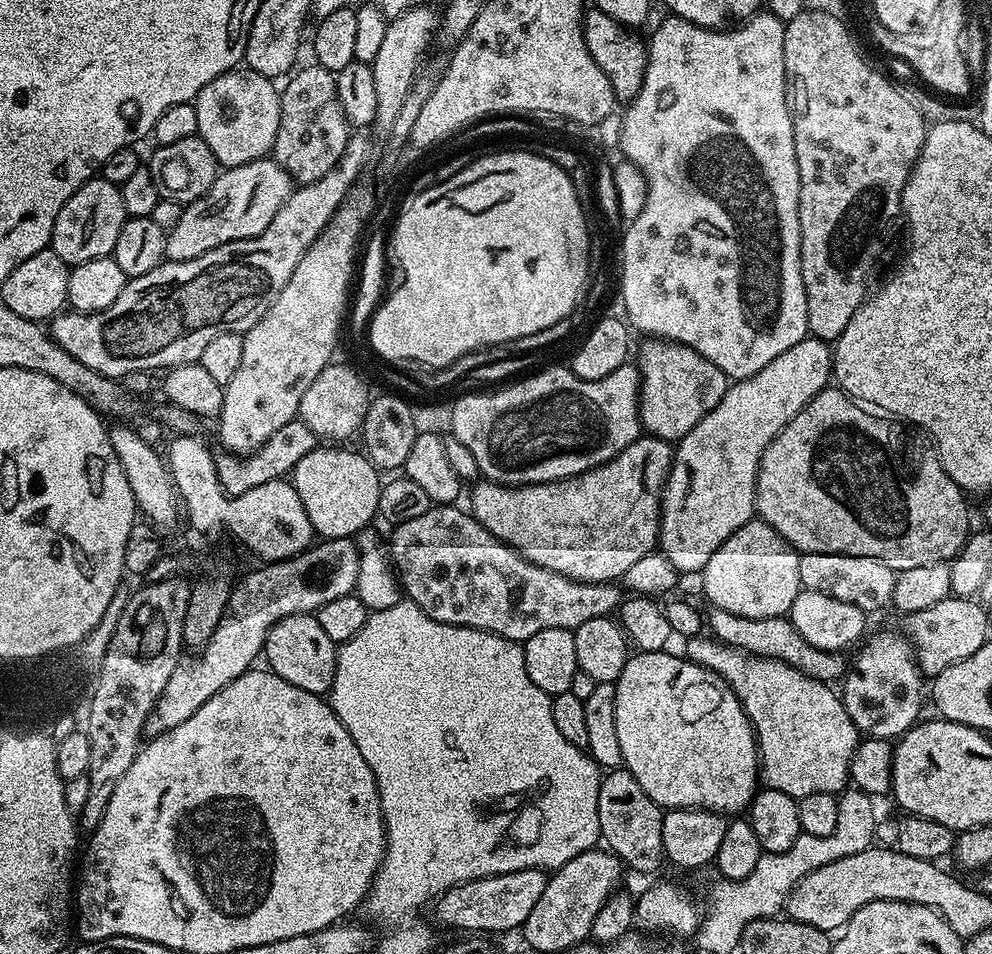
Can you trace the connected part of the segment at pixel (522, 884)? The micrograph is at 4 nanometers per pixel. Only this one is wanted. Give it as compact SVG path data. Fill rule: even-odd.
M523 868L514 870L510 874L487 876L481 880L471 880L451 888L436 897L430 905L433 925L441 924L444 928L461 928L464 934L492 934L488 932L512 932L523 929L526 918L530 918L530 910L534 910L538 898L542 898L542 890L546 890L549 873L542 868Z

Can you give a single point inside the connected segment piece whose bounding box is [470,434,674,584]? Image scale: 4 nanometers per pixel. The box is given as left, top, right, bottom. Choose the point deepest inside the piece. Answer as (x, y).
(592, 527)

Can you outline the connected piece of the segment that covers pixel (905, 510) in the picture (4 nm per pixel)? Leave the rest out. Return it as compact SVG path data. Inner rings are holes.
M829 386L823 388L806 406L802 406L800 413L772 439L770 446L766 446L756 475L755 515L771 526L797 553L846 554L858 558L878 558L878 562L886 562L886 566L890 566L893 572L898 573L914 570L914 566L943 564L959 555L960 549L970 535L968 504L964 500L967 500L965 493L948 477L931 439L923 431L905 426L899 419L877 414L861 406L839 386Z

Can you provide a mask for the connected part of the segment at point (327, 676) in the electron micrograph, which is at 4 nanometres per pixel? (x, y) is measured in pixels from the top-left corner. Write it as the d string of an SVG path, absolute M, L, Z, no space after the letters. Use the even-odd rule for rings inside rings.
M315 615L287 616L279 620L268 632L264 643L263 659L278 678L286 678L302 690L310 690L316 696L331 693L336 673L338 645L328 637L326 630L316 621Z

